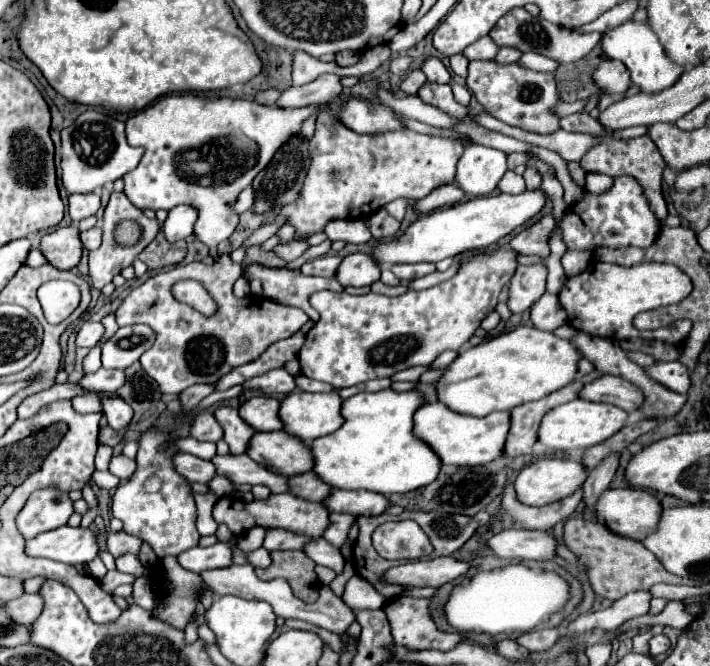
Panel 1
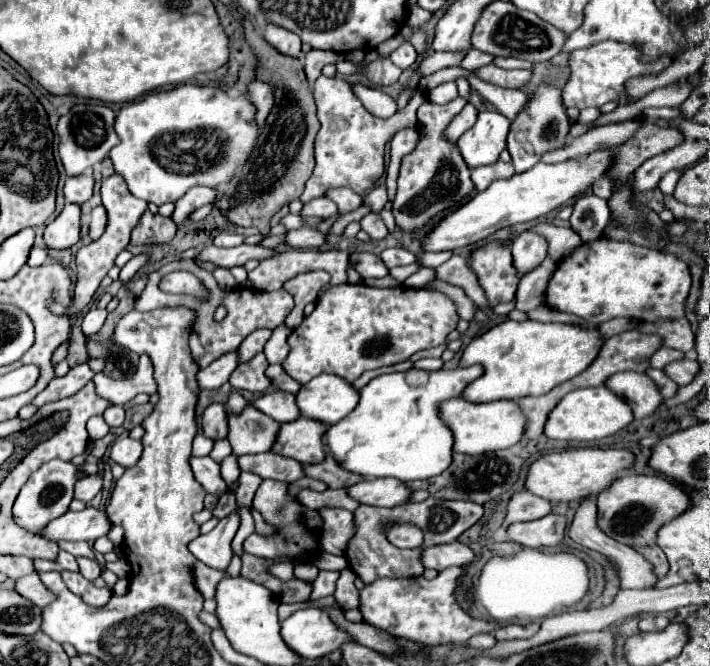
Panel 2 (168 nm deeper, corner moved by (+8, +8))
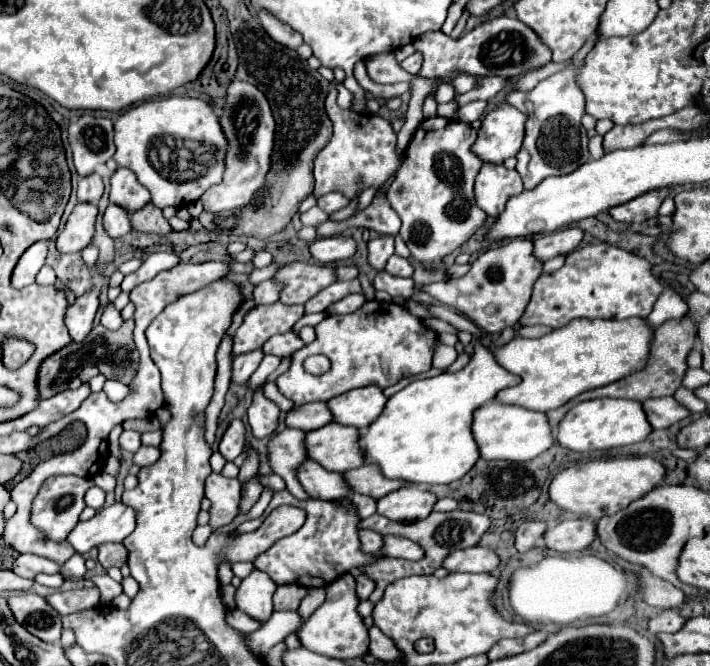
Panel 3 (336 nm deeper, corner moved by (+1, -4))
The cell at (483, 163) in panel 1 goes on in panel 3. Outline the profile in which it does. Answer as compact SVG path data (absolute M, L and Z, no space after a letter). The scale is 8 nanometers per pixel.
M501 104L503 108L491 110L479 128L473 152L483 158L483 162L501 164L509 156L517 156L523 136L527 116L511 104Z

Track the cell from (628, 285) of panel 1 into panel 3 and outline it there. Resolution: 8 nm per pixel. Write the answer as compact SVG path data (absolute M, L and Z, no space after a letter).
M591 244L567 254L563 268L537 278L531 302L523 318L519 318L519 326L545 324L561 328L575 318L647 318L665 286L667 282L651 274L651 264L647 260L611 244Z

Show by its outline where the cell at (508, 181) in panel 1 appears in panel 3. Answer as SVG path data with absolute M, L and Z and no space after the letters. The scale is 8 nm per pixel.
M483 164L475 178L475 200L491 218L497 218L507 200L523 190L521 176L515 170L507 170L503 164Z

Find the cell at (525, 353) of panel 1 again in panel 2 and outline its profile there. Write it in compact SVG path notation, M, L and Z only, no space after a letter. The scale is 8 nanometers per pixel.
M504 320L482 336L476 336L460 358L460 368L480 364L484 374L468 384L462 392L466 400L494 402L516 400L522 396L540 396L554 386L574 378L592 364L602 346L598 330L588 330L572 324L544 324L544 322L516 322Z

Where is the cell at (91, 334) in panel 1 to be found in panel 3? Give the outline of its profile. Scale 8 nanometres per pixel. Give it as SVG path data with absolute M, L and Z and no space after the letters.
M107 304L105 310L103 310L103 316L101 316L101 324L109 330L117 330L123 322L121 322L121 314L119 310L113 306L113 304Z

